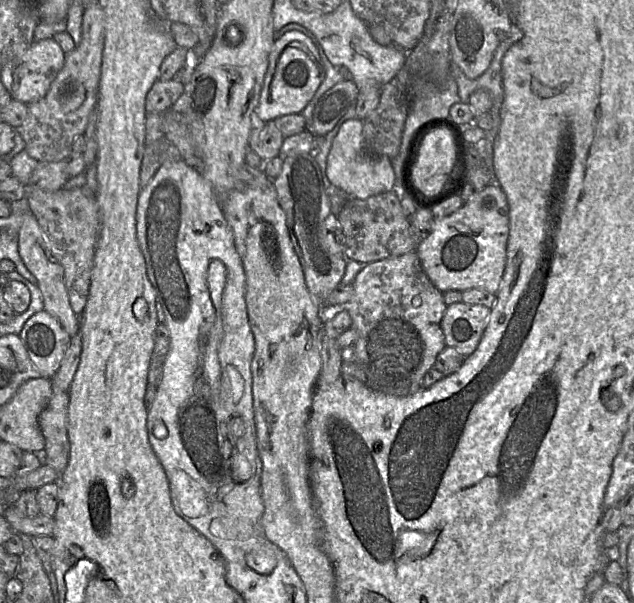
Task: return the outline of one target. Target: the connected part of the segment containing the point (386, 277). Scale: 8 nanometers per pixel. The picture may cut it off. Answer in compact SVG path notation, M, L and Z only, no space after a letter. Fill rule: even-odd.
M416 251L394 258L371 262L357 274L354 295L345 304L353 328L357 332L354 348L356 361L366 372L368 380L401 382L423 379L433 368L437 356L446 347L441 321L447 305L439 291L425 274Z

